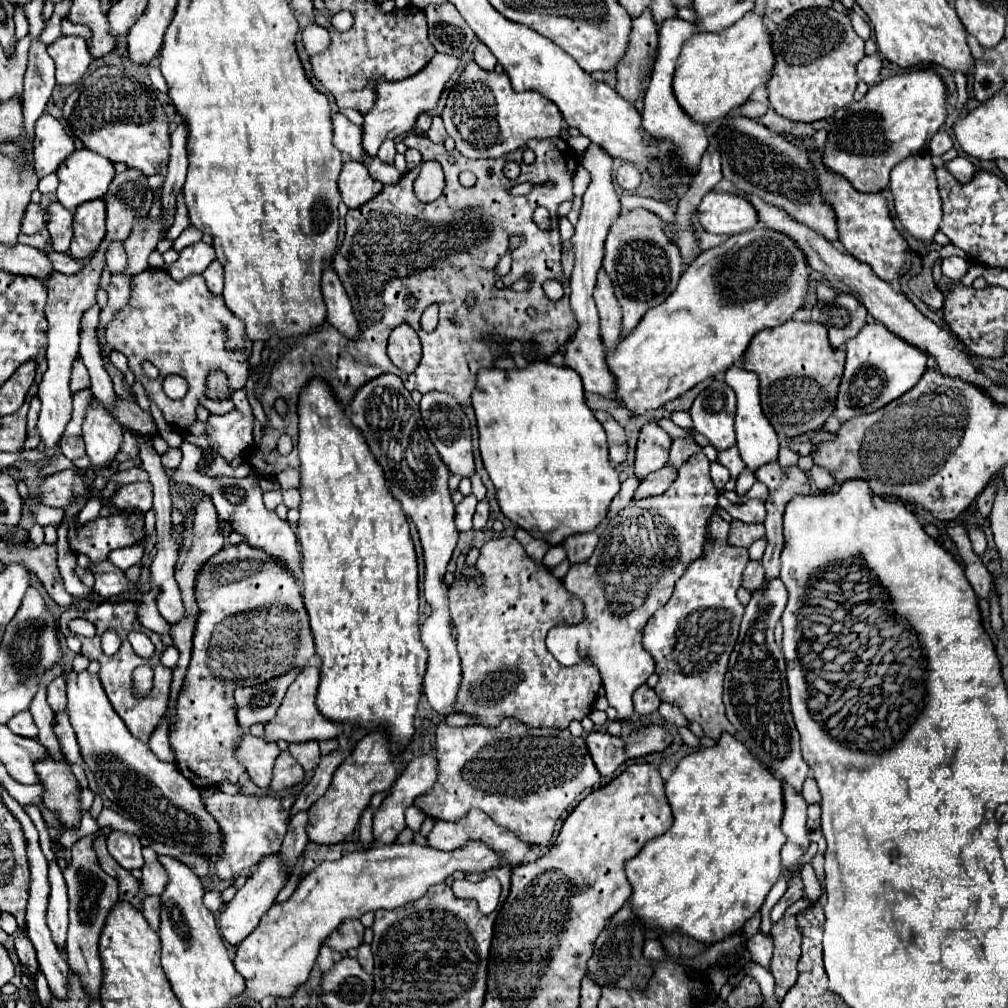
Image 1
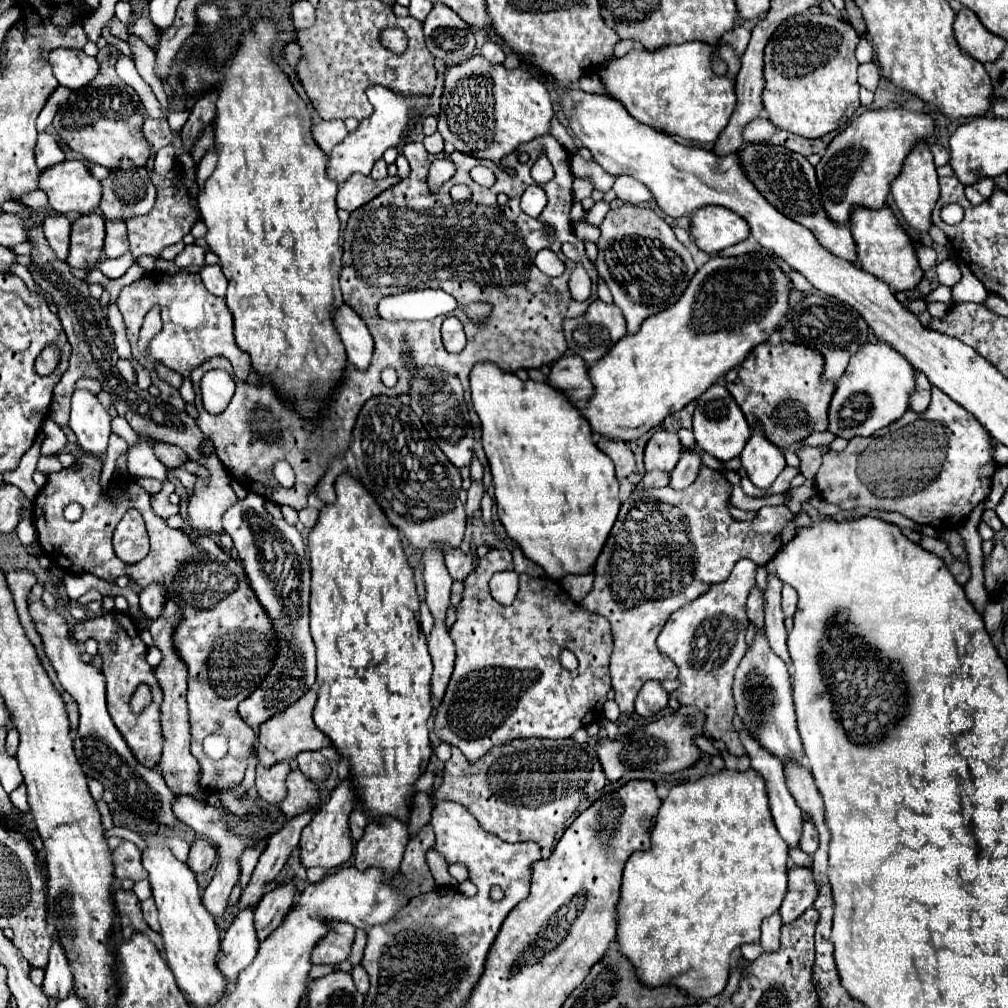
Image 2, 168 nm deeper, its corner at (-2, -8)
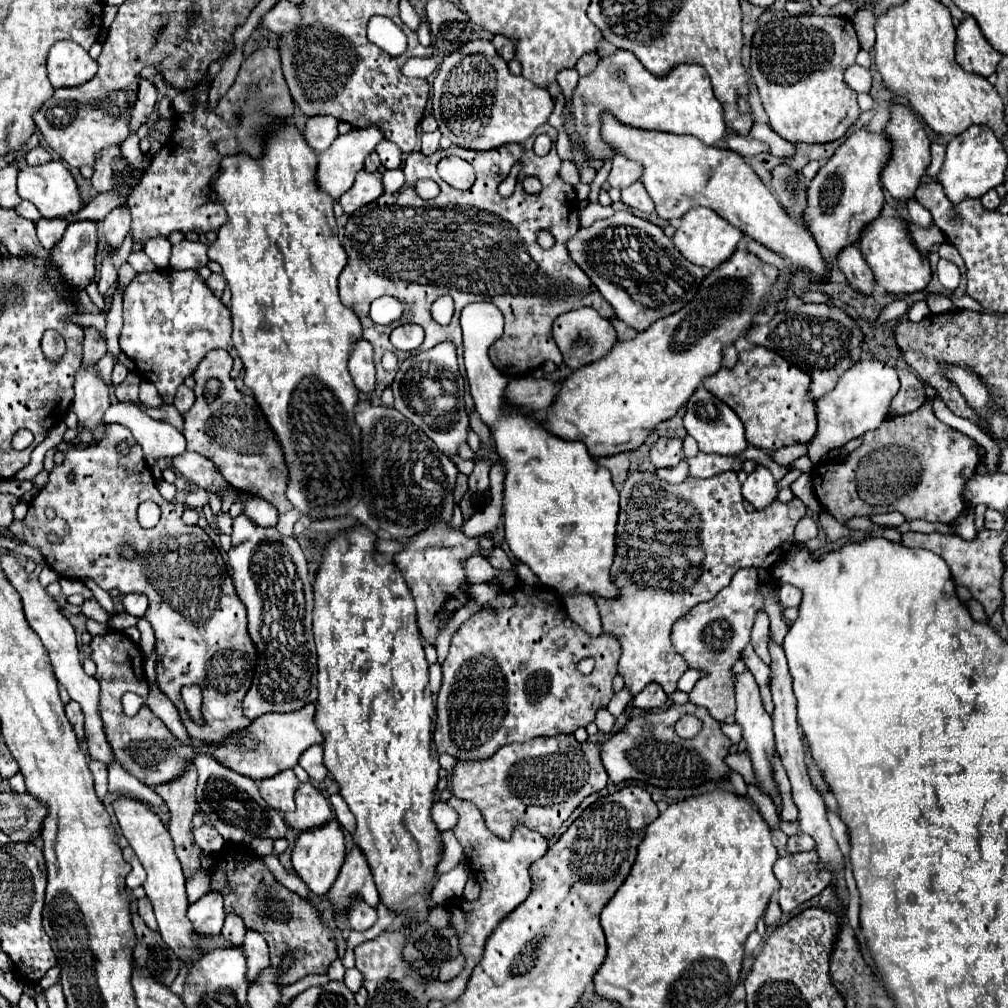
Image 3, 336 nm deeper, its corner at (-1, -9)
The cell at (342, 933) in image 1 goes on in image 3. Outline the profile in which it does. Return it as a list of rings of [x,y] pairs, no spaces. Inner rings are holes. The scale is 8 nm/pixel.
[[[225,844],[223,850],[211,854],[213,866],[205,870],[211,878],[211,892],[219,892],[225,900],[225,914],[237,914],[243,918],[247,930],[255,930],[265,938],[271,952],[271,968],[281,968],[283,956],[293,956],[291,966],[279,976],[281,986],[293,984],[309,974],[327,974],[331,962],[337,960],[337,946],[333,932],[323,926],[319,912],[309,900],[279,884],[261,858],[255,856],[253,860],[243,862],[239,860],[239,854],[241,846]]]

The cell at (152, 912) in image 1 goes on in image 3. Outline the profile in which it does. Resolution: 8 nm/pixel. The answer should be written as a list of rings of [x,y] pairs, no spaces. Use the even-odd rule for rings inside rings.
[[[139,898],[137,900],[137,912],[139,916],[145,920],[145,924],[151,928],[151,930],[157,930],[157,922],[155,922],[155,914],[153,914],[153,906],[149,902],[149,898]]]

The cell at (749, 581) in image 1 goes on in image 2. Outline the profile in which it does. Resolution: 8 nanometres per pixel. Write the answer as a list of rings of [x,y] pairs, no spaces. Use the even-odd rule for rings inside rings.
[[[752,587],[750,595],[748,595],[748,619],[756,625],[762,627],[764,625],[764,603],[762,603],[762,591],[758,587]]]

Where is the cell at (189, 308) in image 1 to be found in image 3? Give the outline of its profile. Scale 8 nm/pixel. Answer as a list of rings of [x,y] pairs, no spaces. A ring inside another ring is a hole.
[[[197,270],[141,272],[125,288],[121,350],[133,360],[137,374],[157,386],[165,404],[173,402],[177,388],[195,372],[209,350],[227,350],[235,362],[231,378],[241,374],[243,364],[231,342],[231,330],[229,310],[211,294]]]

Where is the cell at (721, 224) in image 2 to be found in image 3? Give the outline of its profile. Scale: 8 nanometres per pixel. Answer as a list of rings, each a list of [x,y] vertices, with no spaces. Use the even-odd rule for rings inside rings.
[[[691,208],[683,218],[679,228],[675,230],[673,236],[673,246],[683,254],[683,258],[687,258],[691,264],[695,266],[703,266],[709,270],[715,270],[719,264],[727,262],[735,248],[737,242],[741,240],[743,232],[739,232],[735,226],[731,226],[727,220],[723,220],[721,216],[717,216],[711,208]]]

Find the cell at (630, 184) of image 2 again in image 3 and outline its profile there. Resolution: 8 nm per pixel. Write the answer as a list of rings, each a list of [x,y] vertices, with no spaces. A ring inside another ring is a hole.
[[[635,182],[627,188],[623,188],[623,198],[621,198],[627,206],[639,210],[639,212],[645,212],[645,214],[651,214],[655,208],[653,208],[653,200],[651,196],[647,194],[645,186],[641,182]]]

